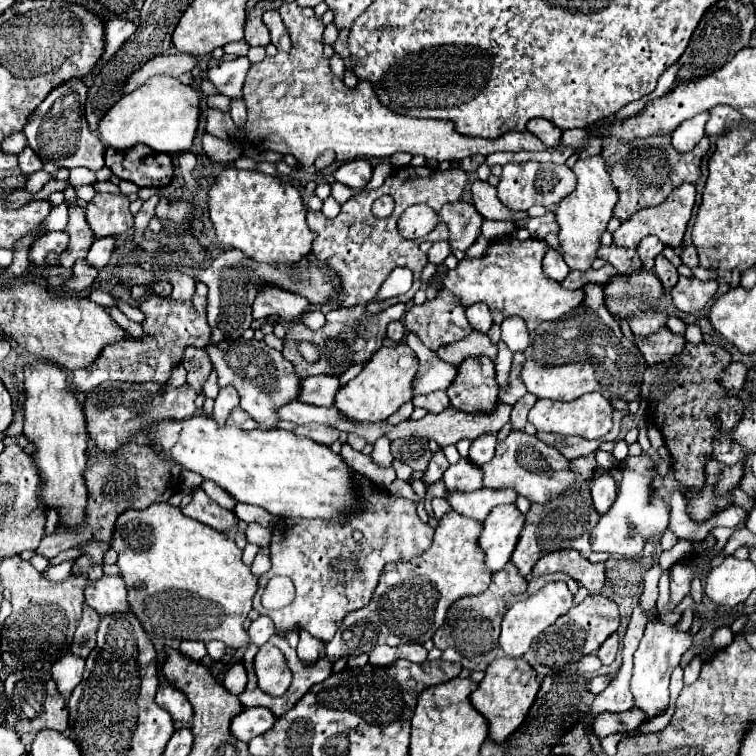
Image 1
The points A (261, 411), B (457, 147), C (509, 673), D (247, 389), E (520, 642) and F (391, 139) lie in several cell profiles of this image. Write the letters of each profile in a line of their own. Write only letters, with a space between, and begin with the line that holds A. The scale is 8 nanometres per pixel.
A D
B F
C
E

